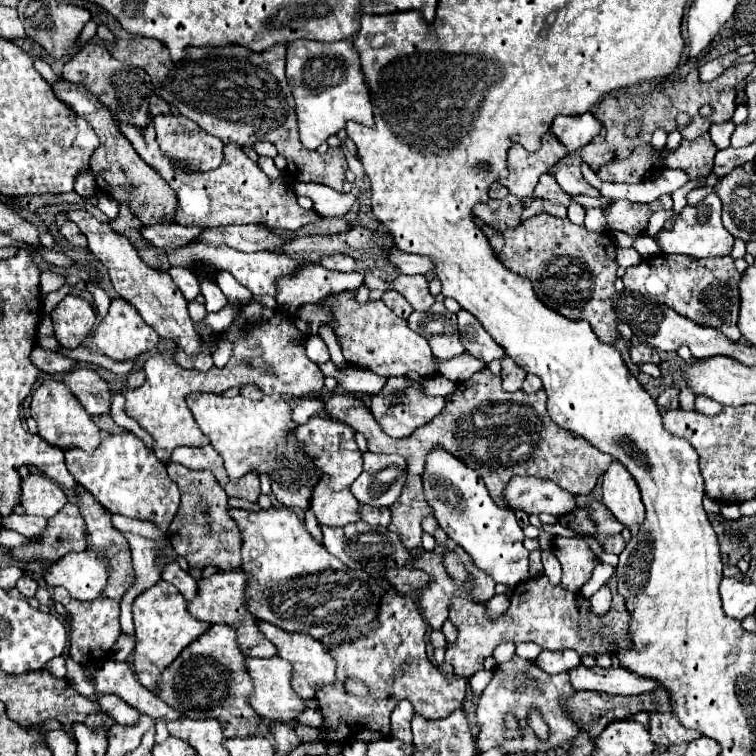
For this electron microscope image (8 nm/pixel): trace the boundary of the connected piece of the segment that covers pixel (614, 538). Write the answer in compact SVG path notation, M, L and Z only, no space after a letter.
M609 535L605 541L603 541L603 551L605 553L621 553L625 549L625 541L621 535Z

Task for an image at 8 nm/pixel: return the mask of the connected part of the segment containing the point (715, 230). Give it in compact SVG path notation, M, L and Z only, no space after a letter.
M709 195L703 199L703 215L701 215L701 203L699 205L685 205L685 219L681 215L675 217L673 229L661 229L655 235L659 247L663 253L685 253L697 259L707 259L707 257L725 257L731 253L735 237L723 227L721 223L721 201L715 195Z

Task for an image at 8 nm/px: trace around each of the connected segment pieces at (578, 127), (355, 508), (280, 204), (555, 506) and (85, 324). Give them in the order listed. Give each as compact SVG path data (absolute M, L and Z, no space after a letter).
M587 111L583 115L557 115L549 131L563 143L569 153L573 153L599 135L601 125L593 113Z
M323 477L315 487L311 499L311 511L317 515L319 523L329 527L343 527L347 523L359 521L359 501L351 493L351 489L333 491L329 487L329 481L329 477Z
M149 119L145 129L129 127L129 123L119 123L121 133L133 143L139 157L153 167L175 191L177 195L177 211L175 223L185 227L199 227L199 229L213 229L225 225L243 225L243 223L261 223L267 227L279 227L297 231L307 223L315 223L321 219L315 211L305 211L299 207L293 191L279 181L271 181L255 161L251 161L241 145L225 145L225 157L219 169L215 171L193 171L185 169L183 165L171 161L161 149L155 139L155 129Z
M517 475L509 481L505 493L507 503L515 511L527 511L527 513L549 513L549 515L567 515L577 507L575 495L561 489L549 479L531 477L531 475Z
M67 295L49 317L53 321L57 341L67 349L79 347L95 325L93 305L79 295Z

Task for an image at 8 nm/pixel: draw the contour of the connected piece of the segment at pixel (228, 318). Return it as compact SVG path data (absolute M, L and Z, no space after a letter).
M229 303L217 313L207 313L203 319L203 325L207 325L207 329L211 329L211 331L223 331L231 325L235 315L237 315L237 305Z

